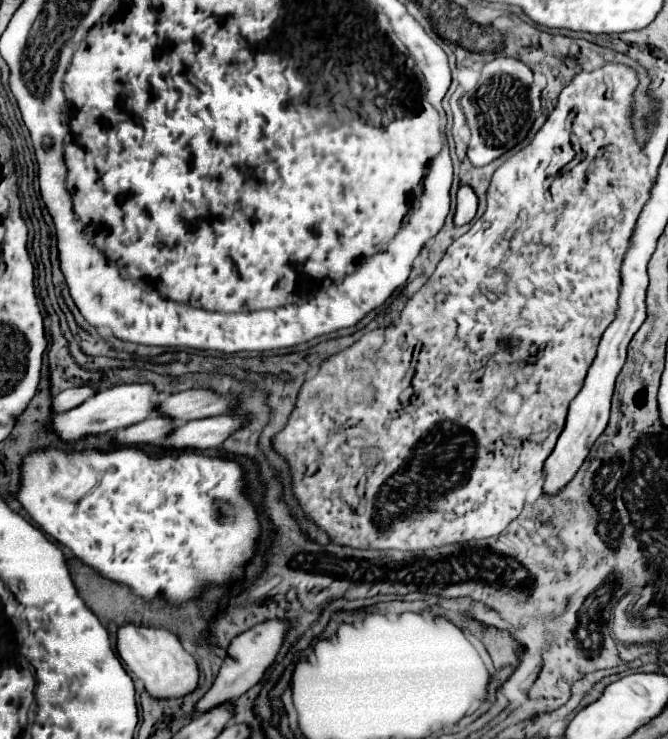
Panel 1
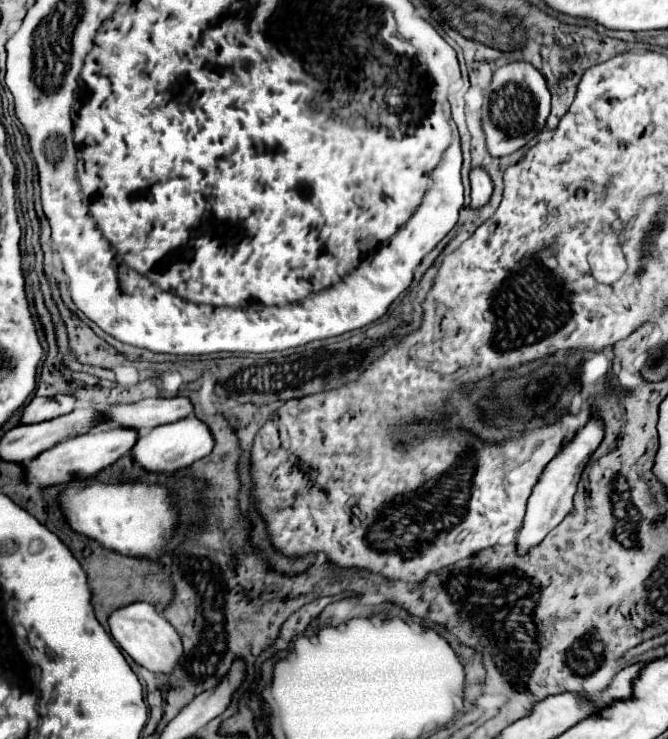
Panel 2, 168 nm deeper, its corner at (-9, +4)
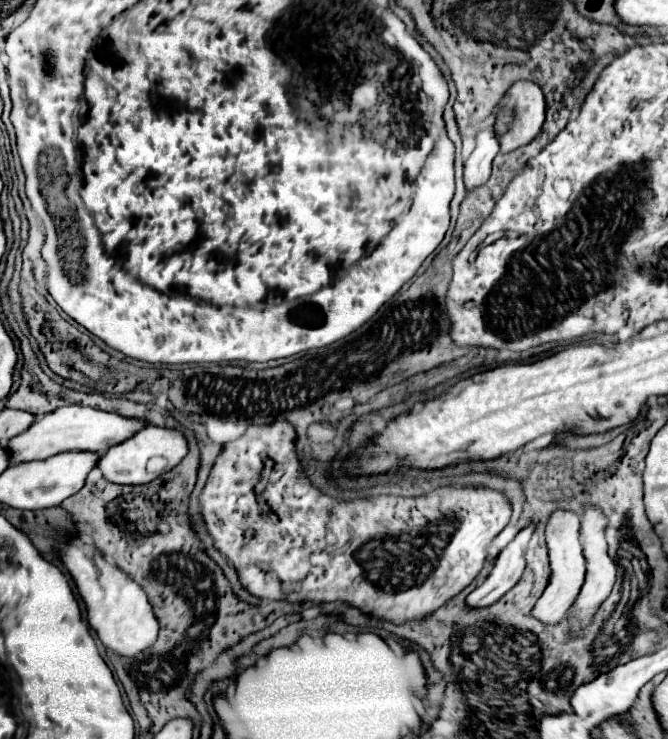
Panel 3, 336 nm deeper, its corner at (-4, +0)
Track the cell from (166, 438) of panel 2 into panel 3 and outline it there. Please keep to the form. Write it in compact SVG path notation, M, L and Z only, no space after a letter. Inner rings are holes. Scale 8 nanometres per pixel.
M146 427L146 429L138 431L138 435L126 439L124 443L120 443L118 447L110 447L102 455L102 463L98 465L98 469L102 471L104 479L108 479L112 483L140 485L140 483L150 483L152 479L156 479L156 477L172 471L186 455L188 455L188 441L186 441L186 437L184 437L182 431L170 429L170 427ZM154 457L164 459L164 467L148 471L146 467L148 467L148 463Z

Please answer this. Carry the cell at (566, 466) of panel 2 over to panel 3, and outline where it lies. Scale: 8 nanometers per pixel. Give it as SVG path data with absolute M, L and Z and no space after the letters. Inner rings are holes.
M534 523L518 531L518 535L506 545L506 549L496 557L496 565L492 567L490 575L484 579L482 585L478 585L470 595L468 603L470 607L486 607L494 601L498 601L514 583L522 577L522 571L526 567L526 551L528 543L534 535Z

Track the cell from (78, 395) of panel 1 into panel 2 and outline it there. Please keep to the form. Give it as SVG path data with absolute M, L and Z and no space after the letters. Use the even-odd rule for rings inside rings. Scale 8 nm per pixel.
M55 395L55 397L33 397L33 401L23 407L19 425L31 425L39 421L49 421L73 411L75 399L71 395Z

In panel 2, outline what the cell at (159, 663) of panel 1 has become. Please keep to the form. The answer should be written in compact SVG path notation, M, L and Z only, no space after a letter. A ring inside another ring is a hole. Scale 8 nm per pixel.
M135 601L119 611L113 611L109 615L109 631L111 637L119 643L119 647L139 665L153 673L165 673L171 671L179 659L183 657L181 637L171 627L171 623L157 611L155 605L145 601Z

